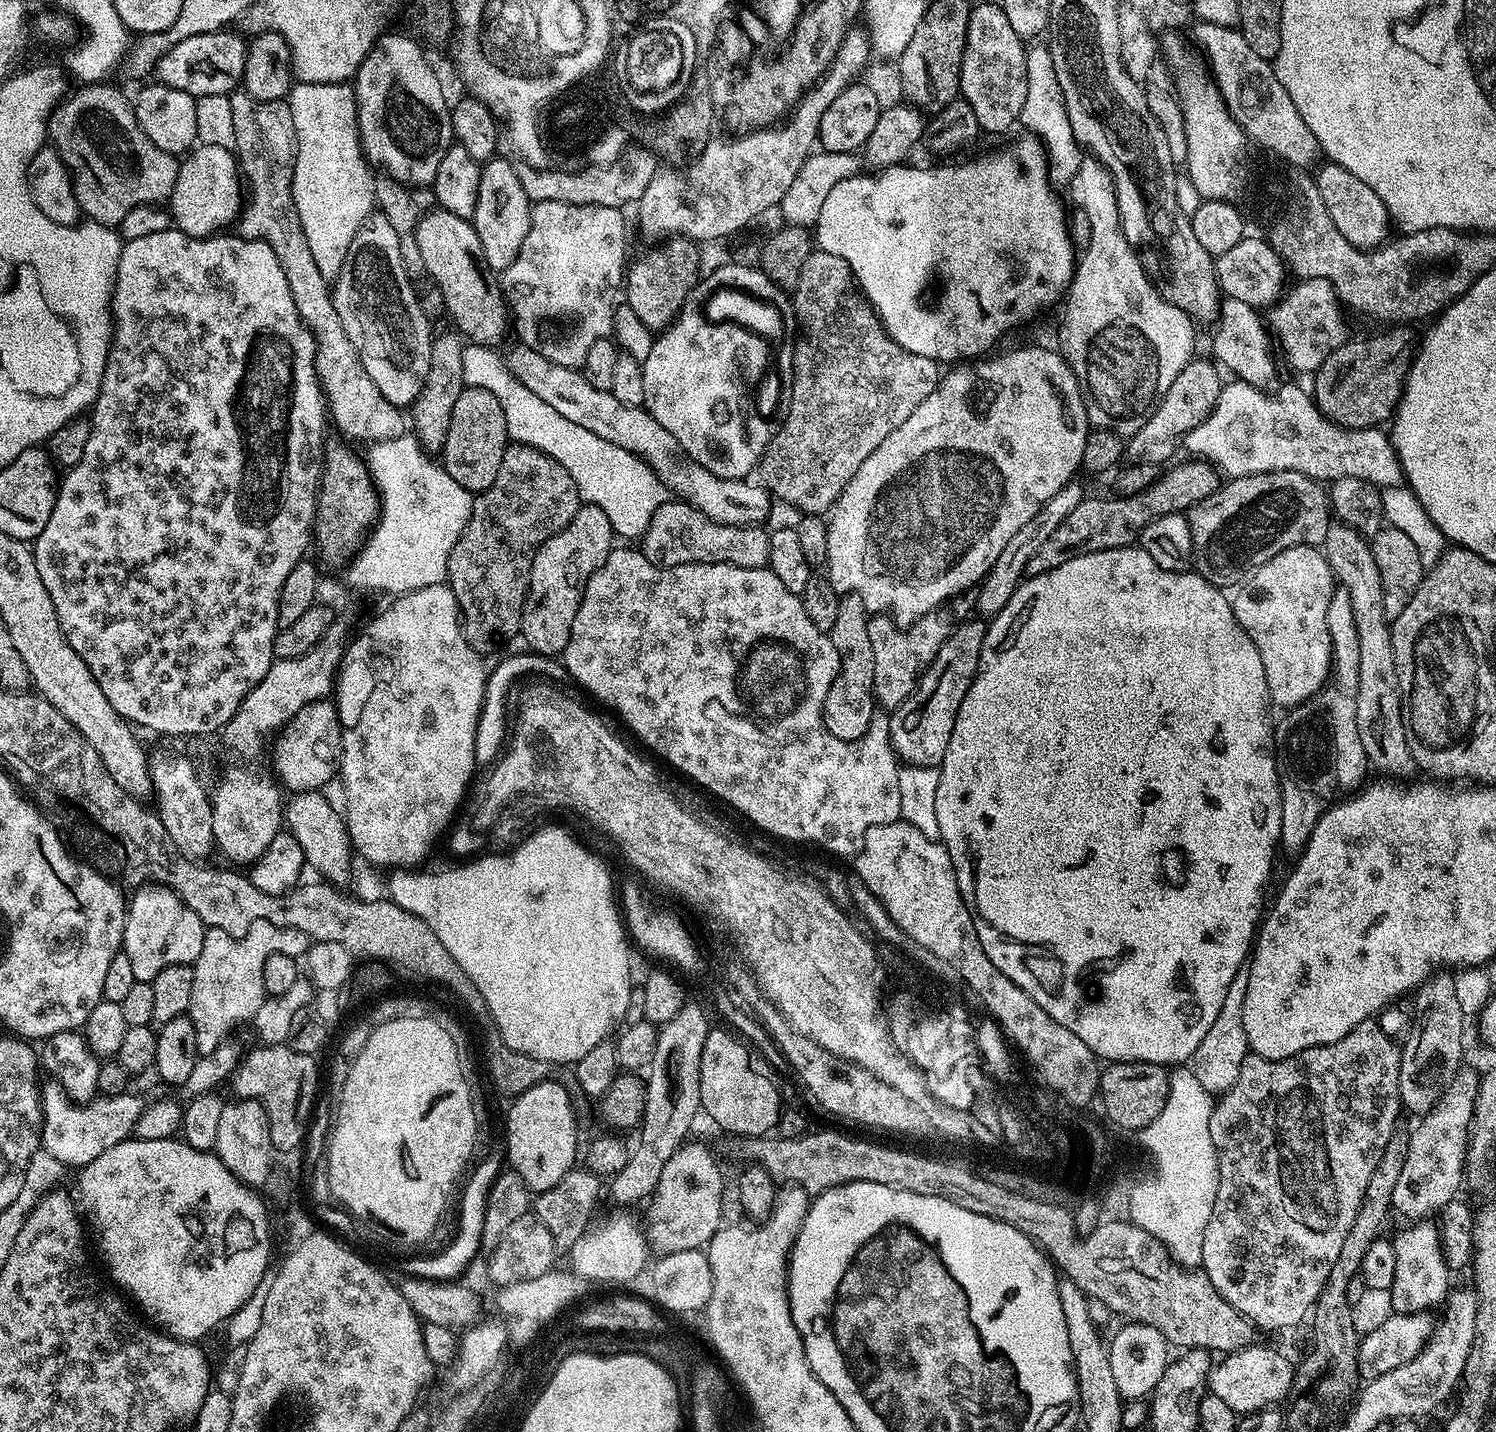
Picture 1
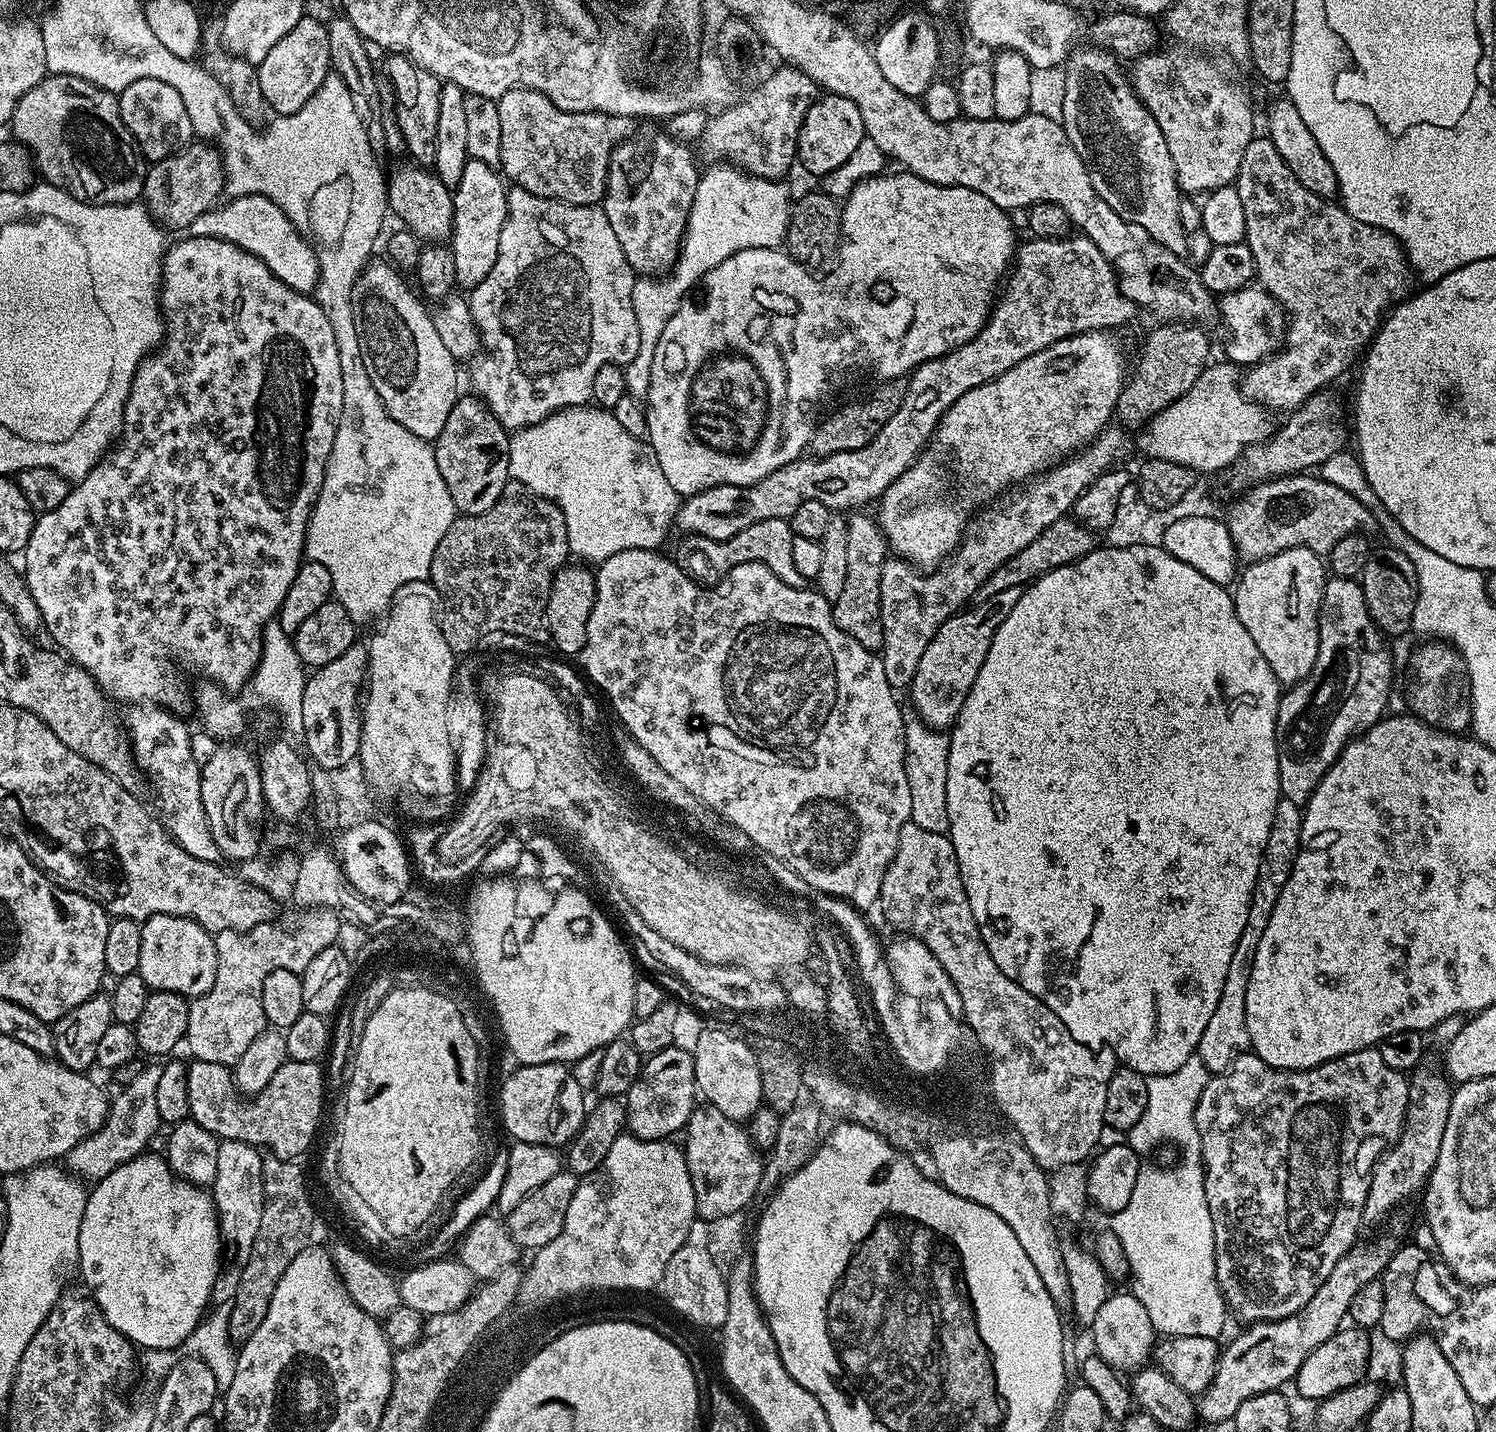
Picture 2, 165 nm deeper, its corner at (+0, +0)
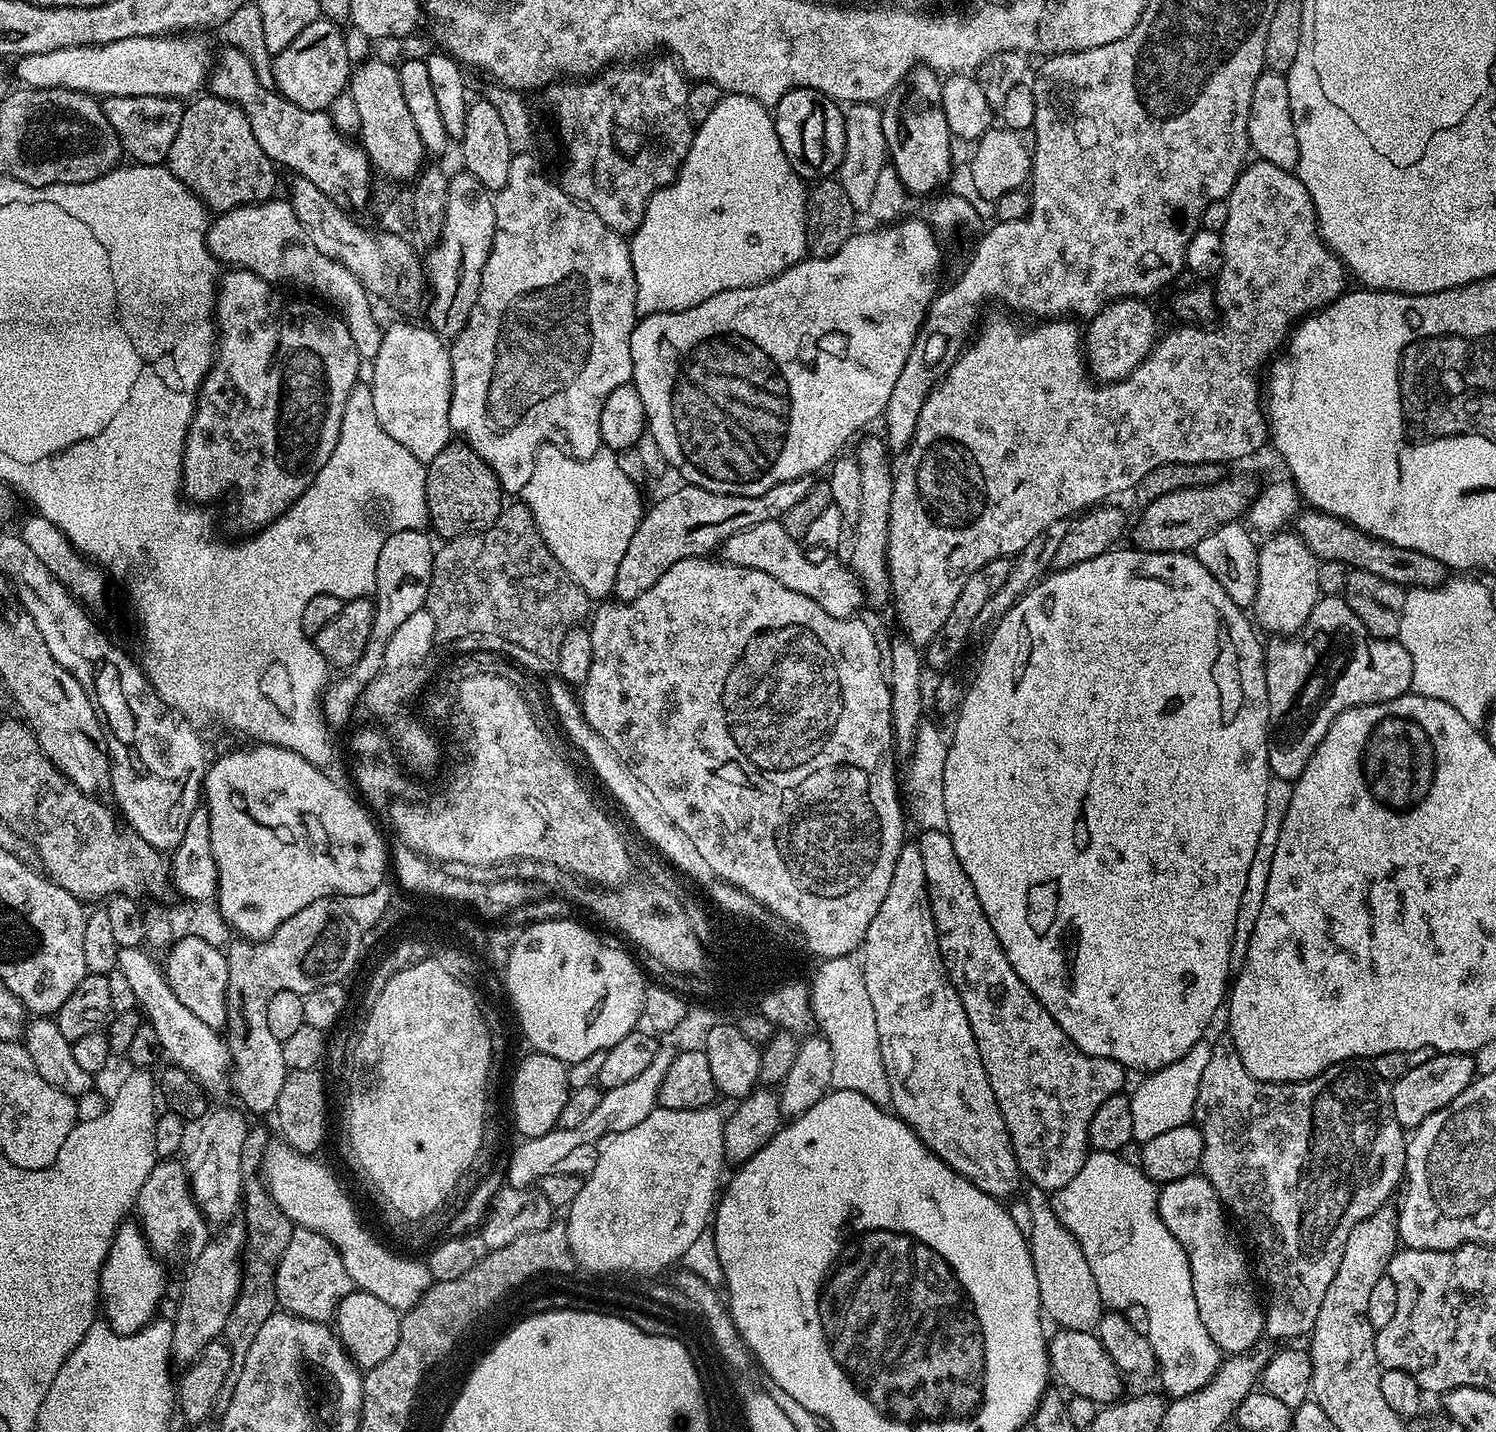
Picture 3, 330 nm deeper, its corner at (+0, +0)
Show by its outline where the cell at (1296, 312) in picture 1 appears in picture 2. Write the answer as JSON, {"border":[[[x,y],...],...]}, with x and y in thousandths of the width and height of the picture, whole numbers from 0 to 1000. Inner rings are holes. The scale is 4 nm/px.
{"border":[[[838,197],[830,203],[818,205],[814,209],[815,221],[818,226],[818,232],[821,234],[821,241],[818,243],[821,249],[819,249],[827,256],[842,254],[843,251],[851,248],[858,240],[858,214],[846,201],[843,201],[842,198]]]}

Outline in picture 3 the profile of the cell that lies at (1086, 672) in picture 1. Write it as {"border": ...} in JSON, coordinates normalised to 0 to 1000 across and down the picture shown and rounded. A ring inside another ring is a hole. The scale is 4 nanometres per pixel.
{"border":[[[756,381],[752,385],[744,384],[737,385],[735,390],[729,390],[729,392],[723,392],[721,395],[709,397],[699,402],[697,404],[690,409],[681,420],[670,431],[664,436],[663,445],[655,458],[655,464],[652,466],[653,472],[650,478],[646,478],[638,498],[639,509],[635,511],[635,519],[632,527],[632,574],[634,584],[638,591],[638,596],[640,596],[640,602],[643,602],[643,608],[646,608],[646,613],[651,619],[651,624],[654,624],[654,630],[662,644],[664,647],[664,652],[667,652],[667,658],[675,672],[678,675],[678,680],[683,683],[683,686],[697,700],[697,703],[714,724],[726,736],[734,739],[744,738],[753,747],[757,746],[761,750],[773,749],[782,742],[787,742],[795,730],[803,728],[805,726],[805,720],[813,706],[816,706],[822,690],[822,679],[824,675],[822,669],[825,647],[828,644],[828,633],[830,631],[830,622],[833,622],[833,610],[836,610],[836,602],[838,599],[838,594],[841,594],[841,582],[844,582],[844,571],[846,571],[846,549],[849,544],[848,538],[848,483],[846,482],[846,471],[845,470],[846,453],[842,453],[842,447],[840,445],[840,439],[838,434],[833,429],[832,425],[827,423],[825,418],[817,412],[814,404],[799,391],[799,388],[794,385],[763,385]]]}

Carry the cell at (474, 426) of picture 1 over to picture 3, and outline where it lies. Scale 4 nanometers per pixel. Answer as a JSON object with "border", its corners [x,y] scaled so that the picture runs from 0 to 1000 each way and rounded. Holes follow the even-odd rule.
{"border":[[[301,309],[289,321],[285,322],[285,326],[286,366],[291,374],[293,373],[297,377],[303,377],[304,374],[325,370],[331,365],[338,351],[338,344],[330,328],[325,325],[325,323],[315,311],[309,309]]]}

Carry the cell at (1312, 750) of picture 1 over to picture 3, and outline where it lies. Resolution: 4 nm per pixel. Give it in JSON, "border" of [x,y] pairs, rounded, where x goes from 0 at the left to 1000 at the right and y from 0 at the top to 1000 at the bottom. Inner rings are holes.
{"border":[[[883,416],[878,425],[876,426],[876,430],[873,432],[871,439],[868,439],[863,444],[853,446],[851,448],[850,450],[847,450],[845,457],[845,470],[846,471],[846,482],[848,483],[848,507],[849,509],[848,512],[848,538],[854,545],[865,546],[869,543],[870,538],[873,538],[873,532],[876,532],[878,524],[884,518],[886,510],[889,510],[889,507],[892,504],[892,501],[894,501],[894,499],[897,499],[901,494],[907,494],[911,492],[920,492],[921,490],[931,489],[939,485],[943,481],[943,457],[940,457],[940,454],[936,450],[935,446],[924,447],[915,443],[914,438],[908,432],[908,429],[905,429],[905,426],[902,426],[902,423],[899,420],[898,416]]]}

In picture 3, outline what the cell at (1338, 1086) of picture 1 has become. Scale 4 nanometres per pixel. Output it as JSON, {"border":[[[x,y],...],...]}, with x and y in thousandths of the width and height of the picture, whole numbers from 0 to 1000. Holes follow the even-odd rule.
{"border":[[[814,728],[810,729],[810,735],[809,736],[809,742],[806,744],[806,747],[803,747],[803,756],[801,756],[801,767],[799,767],[799,778],[798,780],[798,785],[801,788],[803,792],[803,797],[805,802],[803,803],[803,810],[801,813],[801,818],[809,825],[809,828],[811,830],[814,834],[816,841],[818,841],[820,848],[822,850],[828,851],[832,854],[832,863],[834,865],[834,871],[837,871],[836,876],[838,878],[838,888],[840,892],[845,893],[845,899],[848,902],[848,911],[846,908],[846,913],[845,913],[845,929],[849,934],[854,933],[854,935],[858,936],[856,937],[864,937],[866,933],[874,934],[876,931],[878,926],[878,920],[881,920],[881,912],[884,912],[884,906],[886,904],[886,901],[889,899],[889,895],[892,895],[892,890],[894,890],[894,884],[897,881],[897,873],[900,873],[900,865],[902,865],[902,859],[905,859],[905,856],[908,856],[908,853],[910,853],[913,851],[916,851],[916,848],[918,848],[922,844],[926,843],[928,840],[928,838],[930,835],[930,832],[936,829],[939,823],[939,812],[940,811],[940,788],[936,786],[934,781],[932,781],[932,772],[930,772],[930,758],[927,757],[924,753],[921,753],[921,750],[918,750],[916,742],[912,740],[901,740],[899,743],[892,743],[889,744],[884,750],[881,750],[875,754],[869,754],[866,757],[852,757],[852,756],[844,756],[841,753],[838,753],[836,750],[836,747],[833,747],[833,744],[830,744],[830,739],[828,739],[826,732],[823,728]]]}

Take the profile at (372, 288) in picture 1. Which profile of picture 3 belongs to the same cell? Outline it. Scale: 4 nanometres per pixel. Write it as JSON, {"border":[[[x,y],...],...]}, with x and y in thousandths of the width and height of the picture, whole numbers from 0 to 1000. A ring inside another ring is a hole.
{"border":[[[262,226],[256,230],[253,247],[247,252],[250,289],[263,309],[269,309],[277,320],[289,321],[303,304],[299,297],[302,277],[302,250],[297,238],[288,229],[278,226]]]}

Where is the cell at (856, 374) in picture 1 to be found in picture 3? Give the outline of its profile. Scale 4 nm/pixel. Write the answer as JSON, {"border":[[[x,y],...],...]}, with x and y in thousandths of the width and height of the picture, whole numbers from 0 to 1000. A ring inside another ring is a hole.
{"border":[[[577,304],[572,308],[573,310],[571,314],[574,328],[576,328],[576,353],[568,396],[578,411],[578,418],[582,425],[588,425],[591,421],[593,422],[596,413],[596,408],[594,404],[594,365],[598,327],[596,323],[594,325],[595,314],[593,309],[589,305],[588,307],[586,304]]]}

